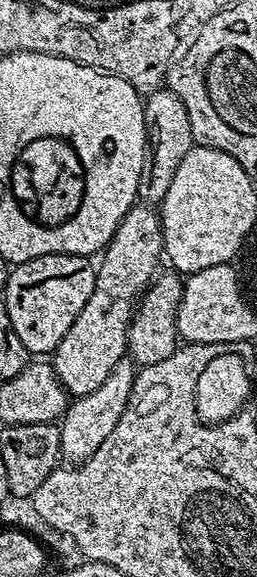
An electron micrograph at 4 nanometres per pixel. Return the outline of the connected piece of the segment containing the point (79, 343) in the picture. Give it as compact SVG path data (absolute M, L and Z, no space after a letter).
M147 204L132 206L98 259L93 296L89 296L77 320L73 320L69 332L65 332L65 340L61 340L50 355L57 380L61 380L68 395L80 398L93 392L93 388L98 388L105 376L113 372L113 364L127 354L127 329L131 316L143 291L156 277L160 269L159 258L161 262L163 257L163 229L158 213Z

